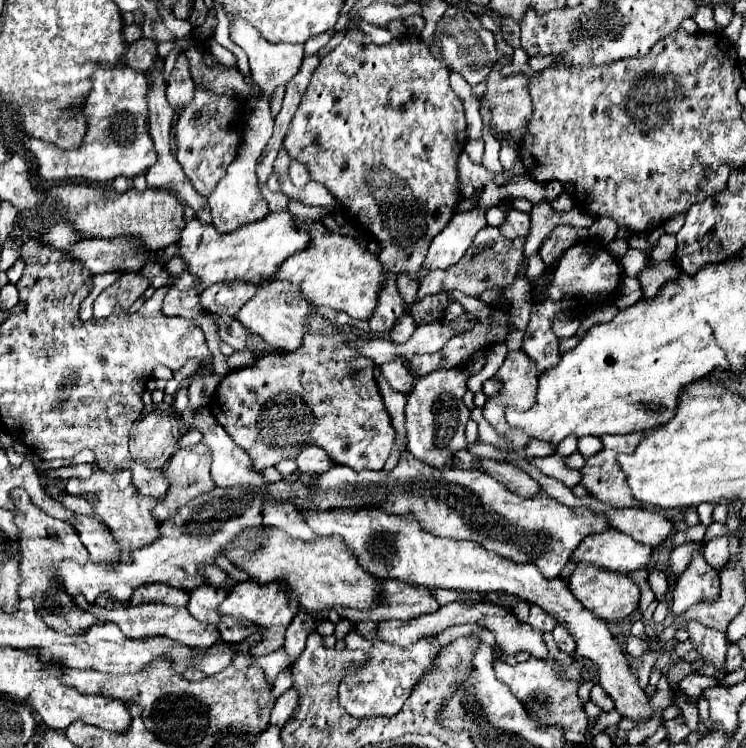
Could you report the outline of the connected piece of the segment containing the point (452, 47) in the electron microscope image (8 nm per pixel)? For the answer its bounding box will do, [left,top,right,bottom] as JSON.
[434,6,498,86]

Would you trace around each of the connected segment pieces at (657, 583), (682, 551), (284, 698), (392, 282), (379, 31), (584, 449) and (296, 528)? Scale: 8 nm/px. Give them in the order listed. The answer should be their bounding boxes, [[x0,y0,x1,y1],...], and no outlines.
[[649,567,669,600],[670,542,704,574],[270,690,298,728],[368,272,406,334],[355,20,398,45],[577,436,602,460],[264,504,316,540]]

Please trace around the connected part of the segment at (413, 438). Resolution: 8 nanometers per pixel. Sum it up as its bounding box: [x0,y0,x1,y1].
[406,368,472,468]

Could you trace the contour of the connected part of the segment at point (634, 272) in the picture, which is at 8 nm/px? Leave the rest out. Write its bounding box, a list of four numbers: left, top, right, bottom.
[620,248,646,276]

